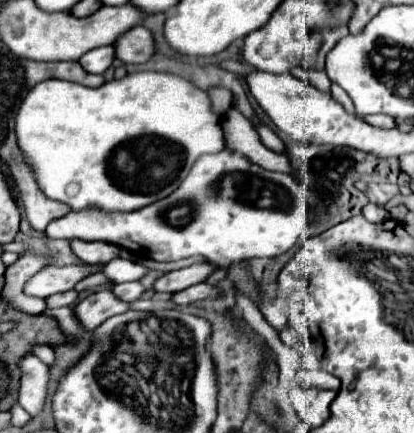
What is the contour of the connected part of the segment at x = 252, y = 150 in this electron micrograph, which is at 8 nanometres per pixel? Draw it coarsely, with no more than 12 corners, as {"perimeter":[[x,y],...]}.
{"perimeter":[[235,108],[225,114],[225,146],[265,170],[295,172],[285,154],[263,146]]}

